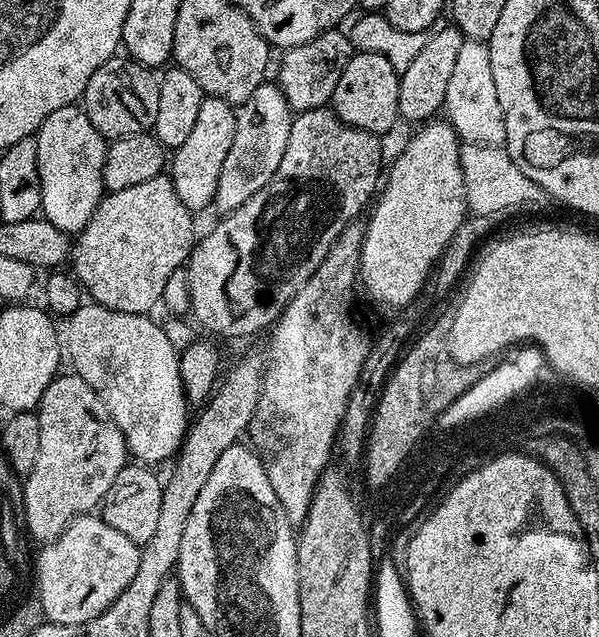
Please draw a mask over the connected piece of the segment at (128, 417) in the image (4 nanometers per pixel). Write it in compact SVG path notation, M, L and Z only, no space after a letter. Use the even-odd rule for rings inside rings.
M96 302L82 303L81 308L74 316L68 317L69 324L69 346L67 342L67 360L73 363L72 371L83 378L83 382L87 382L87 386L91 386L103 398L103 402L107 406L107 410L111 414L111 418L125 433L125 445L130 453L133 452L138 461L144 462L149 466L157 466L160 460L172 461L177 453L181 451L181 445L185 443L186 435L191 427L191 414L189 416L190 401L185 394L185 383L181 377L181 358L179 350L175 346L171 346L171 338L167 338L164 327L160 323L149 320L148 315L127 314L126 312L116 312L110 308L104 308L103 305Z

